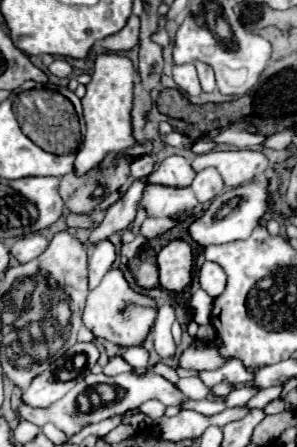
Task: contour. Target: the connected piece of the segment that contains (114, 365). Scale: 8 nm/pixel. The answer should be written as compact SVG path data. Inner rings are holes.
M120 356L110 358L110 362L104 366L106 376L116 376L116 374L122 374L122 372L130 372L130 366Z

